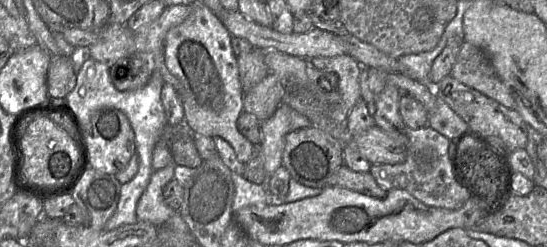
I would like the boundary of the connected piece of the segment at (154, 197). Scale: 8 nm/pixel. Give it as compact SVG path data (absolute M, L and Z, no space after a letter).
M171 163L163 169L153 172L148 186L136 206L138 220L162 225L175 214L163 199L165 186L174 179L175 166L174 163Z

